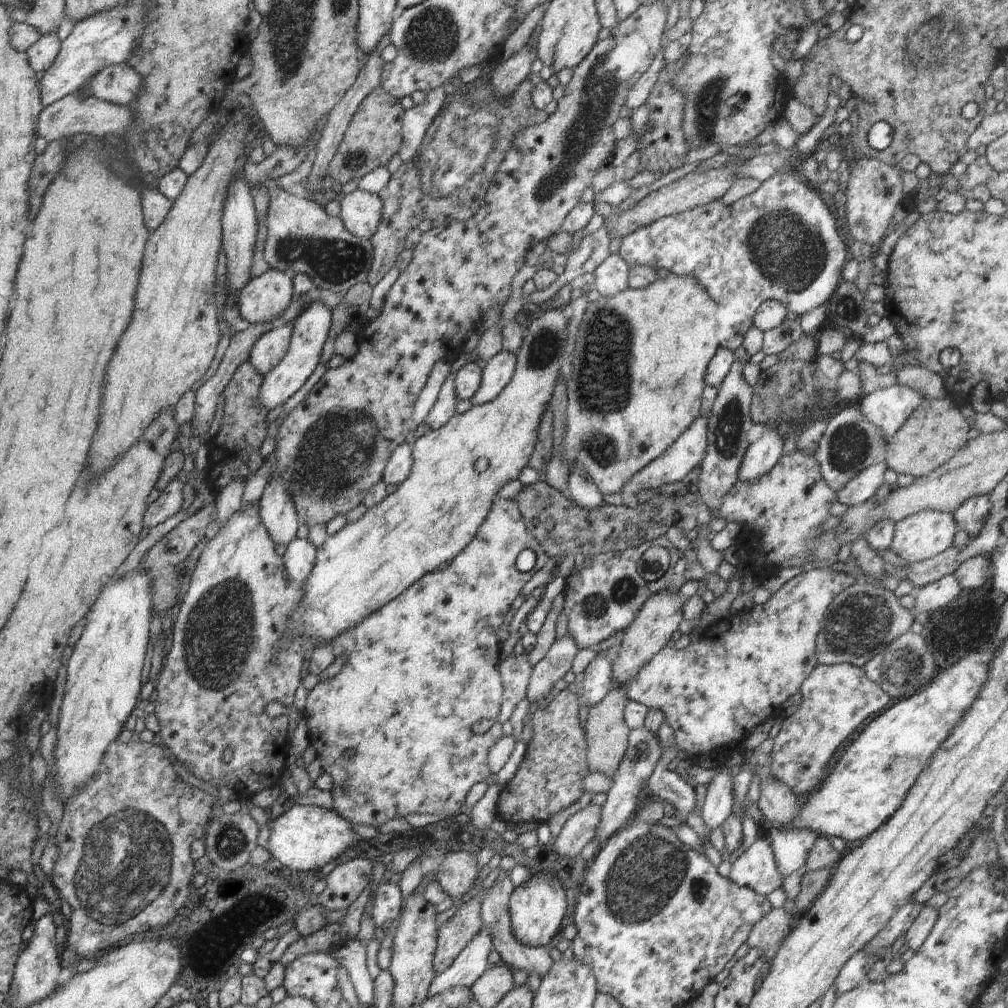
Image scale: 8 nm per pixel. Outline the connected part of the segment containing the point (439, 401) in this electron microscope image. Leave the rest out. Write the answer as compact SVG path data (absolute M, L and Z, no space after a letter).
M450 373L444 380L434 406L425 418L431 430L444 426L456 414L459 398L455 393L455 374Z

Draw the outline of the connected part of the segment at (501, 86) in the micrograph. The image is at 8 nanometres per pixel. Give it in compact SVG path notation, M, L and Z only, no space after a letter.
M527 44L516 55L507 61L496 63L491 72L491 84L496 99L506 100L516 90L516 87L527 78L530 65L537 58L537 48L534 52L529 50Z

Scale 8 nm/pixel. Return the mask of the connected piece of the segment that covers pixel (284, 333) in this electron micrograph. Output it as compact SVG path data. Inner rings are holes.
M286 323L255 341L247 360L258 374L264 376L284 358L291 337L291 326L291 323Z

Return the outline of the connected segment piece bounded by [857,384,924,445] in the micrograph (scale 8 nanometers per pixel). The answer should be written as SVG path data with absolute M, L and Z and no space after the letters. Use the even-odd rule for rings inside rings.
M896 384L863 396L857 407L866 421L877 426L887 445L923 400L909 386Z

